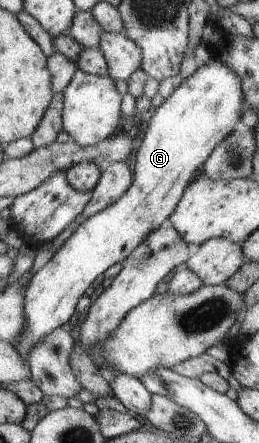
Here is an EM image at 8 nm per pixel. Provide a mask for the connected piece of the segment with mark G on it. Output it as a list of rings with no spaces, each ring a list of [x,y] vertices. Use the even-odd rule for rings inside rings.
[[[215,56],[207,62],[199,65],[197,71],[185,78],[174,92],[165,99],[165,102],[156,108],[155,113],[149,120],[149,125],[143,141],[137,152],[135,152],[135,168],[133,168],[133,182],[129,190],[119,200],[111,203],[105,210],[92,214],[75,228],[75,232],[67,238],[67,242],[54,252],[53,257],[30,278],[25,292],[25,328],[19,336],[19,354],[23,358],[29,356],[29,348],[39,344],[45,334],[61,328],[71,320],[71,316],[77,312],[75,306],[79,298],[85,294],[85,290],[93,284],[97,276],[101,276],[114,264],[122,262],[147,238],[148,234],[155,232],[163,222],[167,221],[177,202],[189,183],[199,174],[203,162],[216,146],[219,146],[241,122],[243,114],[243,90],[241,80],[231,66],[227,66],[223,60]]]

